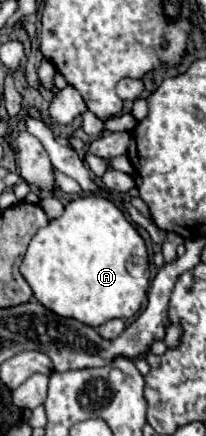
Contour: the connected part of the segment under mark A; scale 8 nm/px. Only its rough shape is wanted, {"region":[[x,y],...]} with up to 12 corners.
{"region":[[107,198],[69,202],[21,262],[91,328],[139,312],[147,248]]}

